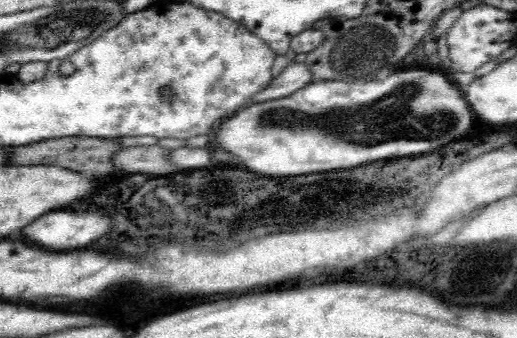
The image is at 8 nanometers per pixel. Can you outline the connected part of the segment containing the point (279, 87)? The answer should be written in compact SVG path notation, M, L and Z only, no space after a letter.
M290 63L284 71L273 77L263 88L250 97L250 104L288 97L297 89L312 82L310 72L304 63Z

